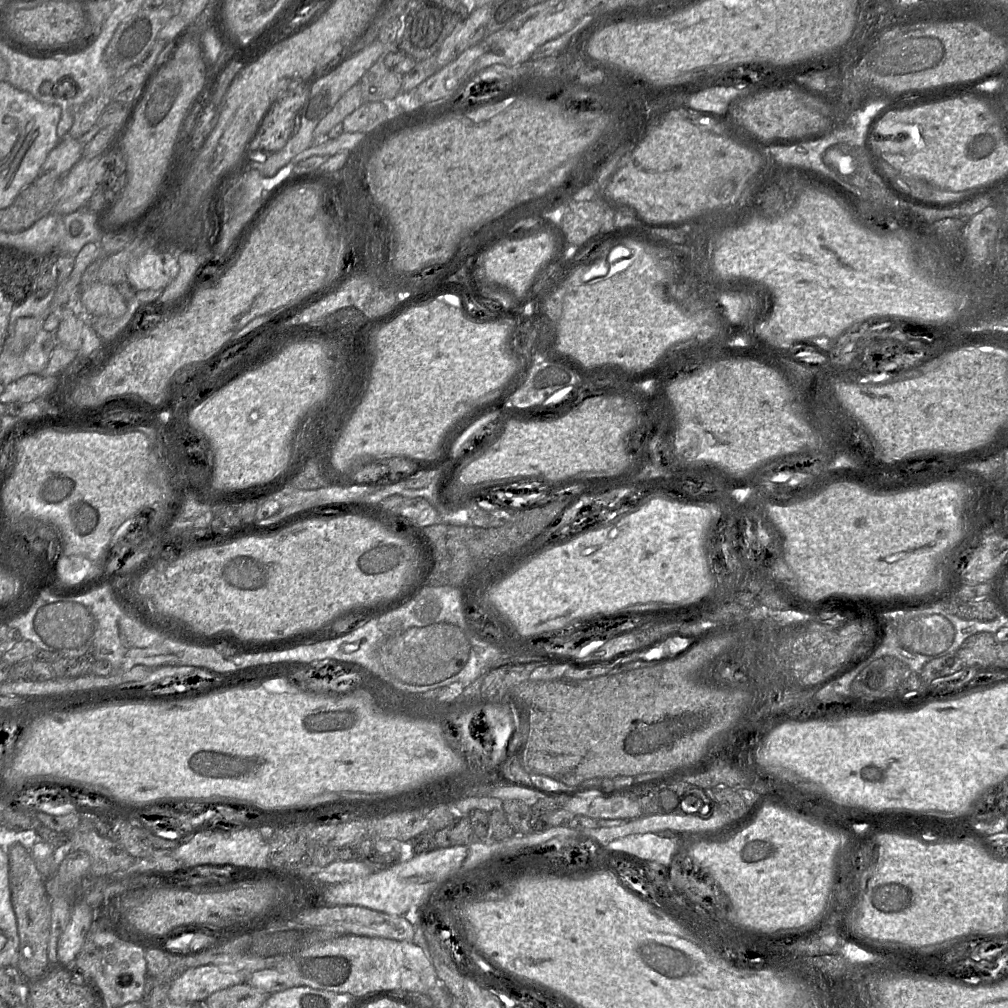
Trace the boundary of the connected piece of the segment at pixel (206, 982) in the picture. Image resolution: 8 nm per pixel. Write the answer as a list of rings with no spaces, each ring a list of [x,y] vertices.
[[[234,965],[192,967],[174,980],[168,995],[177,1004],[205,1001],[216,991],[246,983],[251,973]]]

